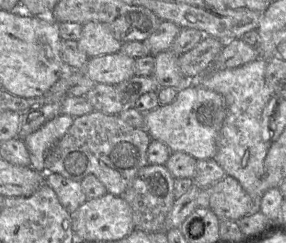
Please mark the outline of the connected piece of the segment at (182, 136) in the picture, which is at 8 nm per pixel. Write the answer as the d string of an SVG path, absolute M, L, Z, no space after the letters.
M189 80L178 89L173 102L160 104L144 114L144 129L152 140L164 143L171 152L184 152L196 160L212 159L226 115L227 105L222 95L201 87L197 80Z

